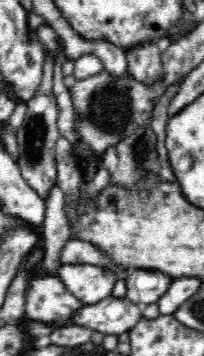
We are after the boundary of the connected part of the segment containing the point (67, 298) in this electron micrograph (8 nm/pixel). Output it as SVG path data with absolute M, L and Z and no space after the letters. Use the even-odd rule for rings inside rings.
M40 267L30 277L25 298L26 315L44 323L69 323L73 315L86 304L66 289L57 274L40 273Z

